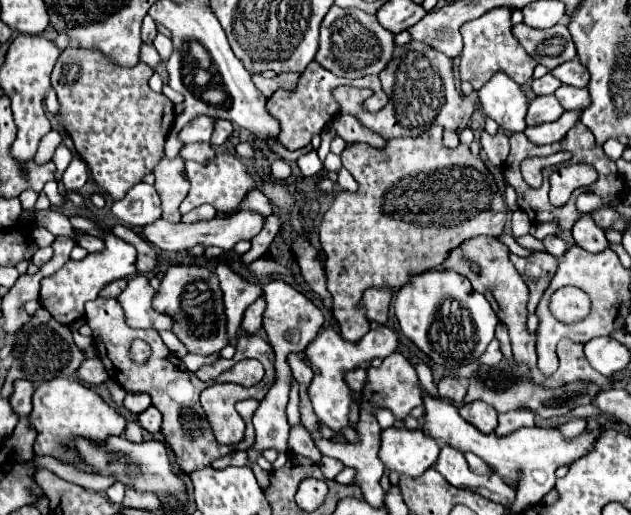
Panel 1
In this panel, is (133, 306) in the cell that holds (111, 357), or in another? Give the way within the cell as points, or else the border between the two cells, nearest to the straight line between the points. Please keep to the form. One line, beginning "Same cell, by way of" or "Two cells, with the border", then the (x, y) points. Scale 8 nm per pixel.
Two cells, with the border (117, 298), (119, 306), (122, 306), (126, 323), (130, 327), (133, 327), (134, 329), (155, 329), (158, 332)

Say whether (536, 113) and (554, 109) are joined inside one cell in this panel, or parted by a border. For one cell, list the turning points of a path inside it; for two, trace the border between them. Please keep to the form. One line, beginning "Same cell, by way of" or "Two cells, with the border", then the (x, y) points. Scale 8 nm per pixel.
Same cell, by way of (544, 107)

